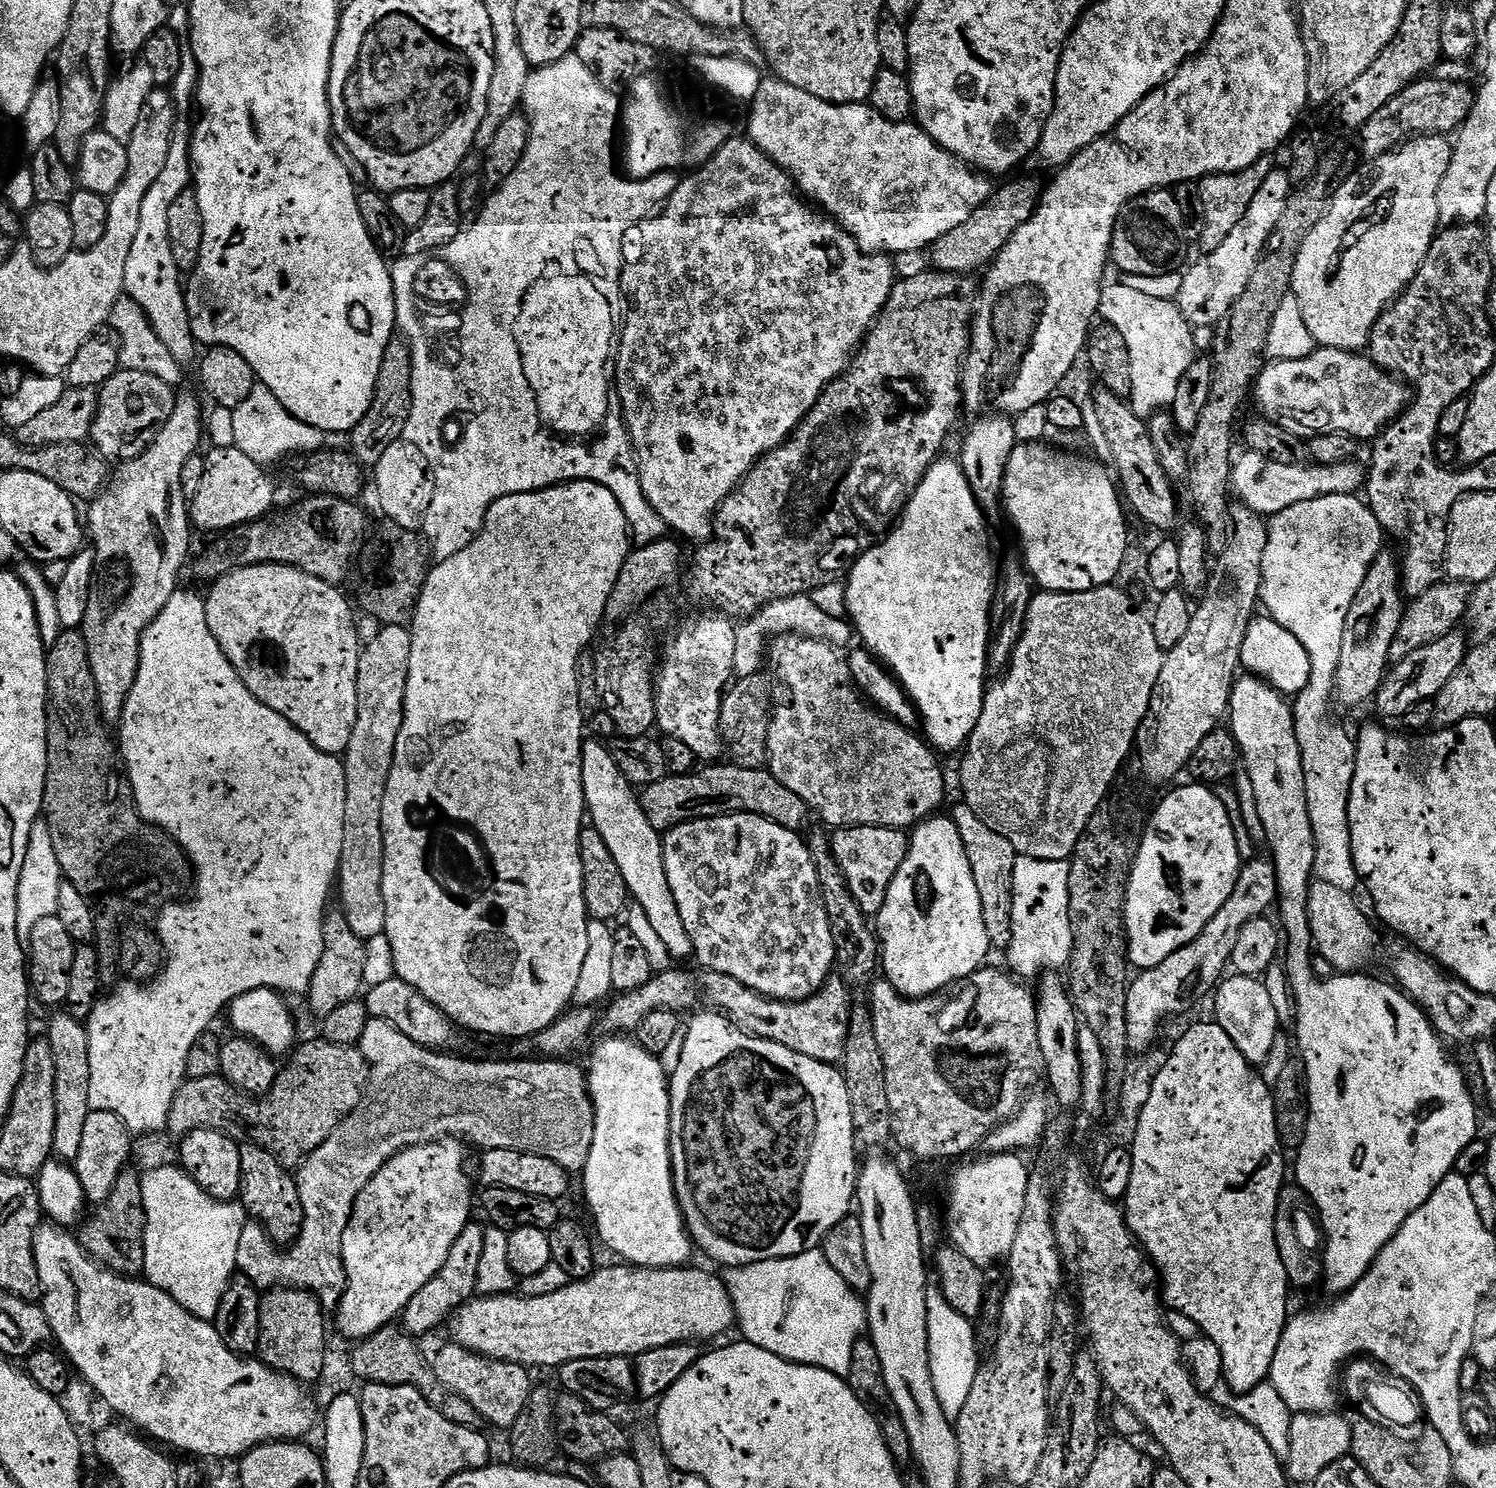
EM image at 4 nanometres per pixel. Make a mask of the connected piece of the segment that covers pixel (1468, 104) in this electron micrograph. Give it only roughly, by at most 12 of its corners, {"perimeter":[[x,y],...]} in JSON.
{"perimeter":[[1424,76],[1360,129],[1373,160],[1408,137],[1447,135],[1468,120],[1467,81]]}

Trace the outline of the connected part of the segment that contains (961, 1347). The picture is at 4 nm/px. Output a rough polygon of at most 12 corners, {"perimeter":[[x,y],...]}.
{"perimeter":[[928,1289],[930,1376],[946,1418],[970,1398],[977,1325]]}

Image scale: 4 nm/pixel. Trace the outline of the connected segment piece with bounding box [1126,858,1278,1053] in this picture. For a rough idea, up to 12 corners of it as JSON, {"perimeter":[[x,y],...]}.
{"perimeter":[[1271,859],[1241,867],[1222,910],[1126,998],[1133,1053],[1219,985],[1242,926],[1277,903]]}

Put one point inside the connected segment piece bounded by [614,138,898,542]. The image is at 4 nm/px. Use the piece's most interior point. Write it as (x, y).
(741, 305)

